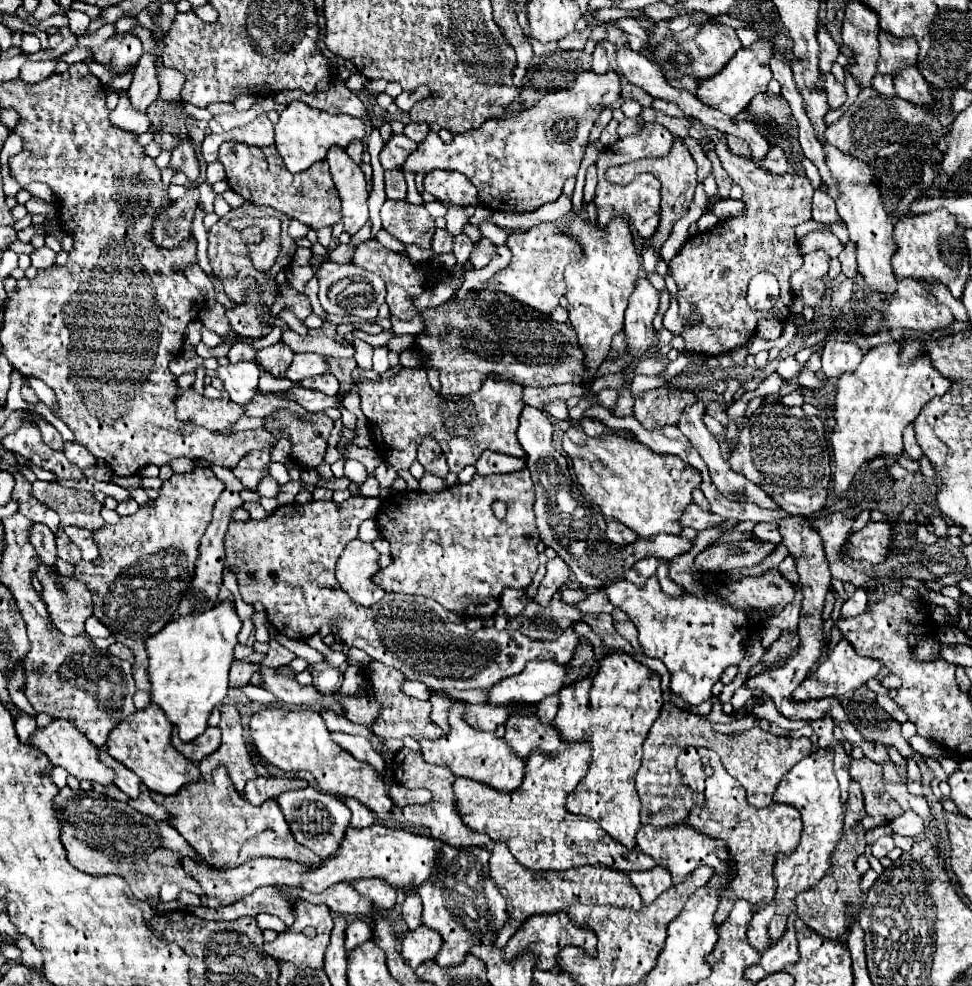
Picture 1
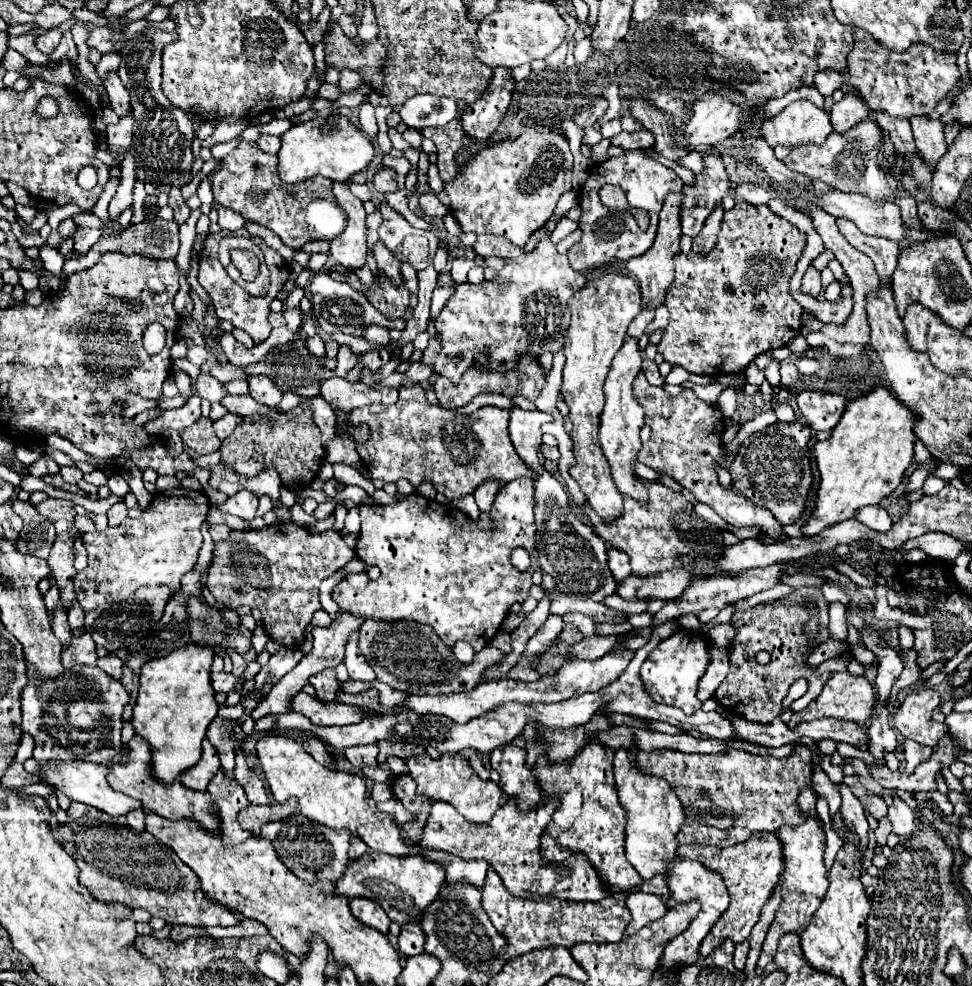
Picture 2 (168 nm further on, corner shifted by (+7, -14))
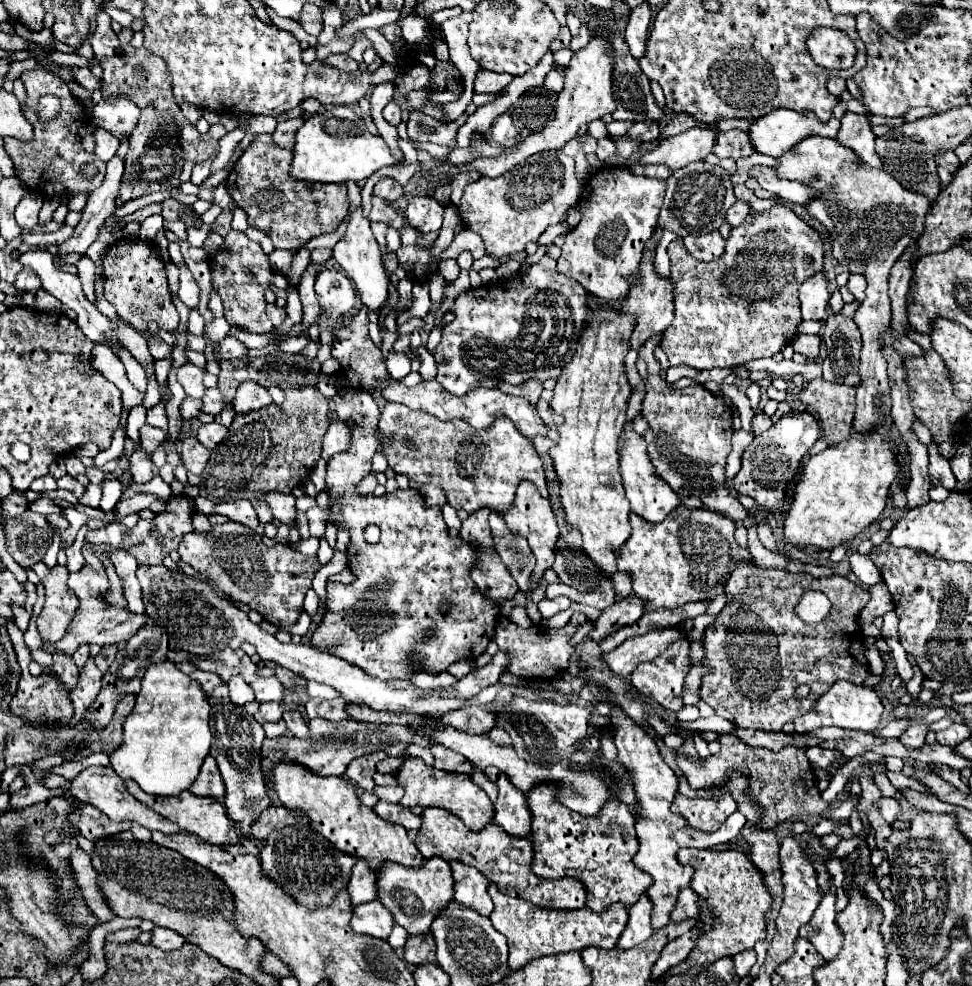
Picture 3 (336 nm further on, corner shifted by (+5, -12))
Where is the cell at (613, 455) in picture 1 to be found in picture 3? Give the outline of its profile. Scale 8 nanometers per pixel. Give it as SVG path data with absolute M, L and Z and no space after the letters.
M681 504L681 510L675 510L661 524L645 522L641 516L631 514L631 538L617 550L617 568L627 570L633 576L633 592L647 600L645 612L653 612L657 608L677 608L685 602L693 600L713 600L715 596L725 592L725 578L733 574L733 566L741 562L741 558L751 558L749 550L741 548L735 538L735 522L715 514L711 510L687 508Z

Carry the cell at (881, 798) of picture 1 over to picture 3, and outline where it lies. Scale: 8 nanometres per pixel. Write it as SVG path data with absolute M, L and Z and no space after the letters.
M851 796L851 800L847 798L845 802L841 802L835 810L829 812L829 818L833 820L843 820L843 818L849 818L849 812L859 804L859 796Z

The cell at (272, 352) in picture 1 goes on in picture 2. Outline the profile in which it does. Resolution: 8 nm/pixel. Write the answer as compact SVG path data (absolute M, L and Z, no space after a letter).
M251 376L249 380L249 396L257 400L263 406L277 408L281 400L281 390L275 386L275 382L267 380L267 376Z

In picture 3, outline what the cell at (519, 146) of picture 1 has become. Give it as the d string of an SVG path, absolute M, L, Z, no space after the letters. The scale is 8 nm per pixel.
M545 150L541 154L535 154L533 158L525 158L521 166L515 166L513 170L507 170L505 174L497 178L481 176L479 180L471 182L465 188L465 194L459 204L459 216L465 224L465 228L477 232L485 240L487 254L493 256L503 256L503 254L513 254L519 250L525 250L529 242L537 242L537 238L545 232L547 226L557 224L561 216L575 206L575 202L581 196L581 184L575 178L575 162L571 156L565 156L563 150Z

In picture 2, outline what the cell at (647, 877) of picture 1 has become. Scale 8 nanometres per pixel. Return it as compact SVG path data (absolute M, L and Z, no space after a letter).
M633 892L625 900L625 904L627 904L629 912L631 912L631 922L629 922L627 930L625 930L625 936L633 936L643 926L659 920L667 912L667 908L663 908L663 902L659 900L659 896L645 894L645 892Z

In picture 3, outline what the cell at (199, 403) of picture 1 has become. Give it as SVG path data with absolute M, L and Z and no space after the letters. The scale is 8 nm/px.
M187 436L181 442L181 458L185 462L187 472L201 474L205 464L209 462L209 454L211 450L205 450L205 446L201 446L201 442L197 442L195 436Z

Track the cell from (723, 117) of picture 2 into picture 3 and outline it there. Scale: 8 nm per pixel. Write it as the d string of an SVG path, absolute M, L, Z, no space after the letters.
M695 126L677 136L659 140L659 146L653 152L641 156L639 164L667 164L673 170L679 170L691 162L705 160L713 148L717 128L713 126Z

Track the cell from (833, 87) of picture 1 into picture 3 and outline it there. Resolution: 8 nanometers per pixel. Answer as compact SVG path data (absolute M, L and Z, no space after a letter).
M773 110L755 120L749 128L753 146L769 156L781 156L789 152L797 142L811 136L835 138L839 130L839 120L831 118L829 122L817 122L809 110L805 114L797 110Z

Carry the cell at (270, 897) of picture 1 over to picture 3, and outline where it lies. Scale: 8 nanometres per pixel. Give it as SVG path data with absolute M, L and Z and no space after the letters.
M155 928L153 930L153 946L161 948L161 950L175 950L181 948L185 944L185 938L181 938L181 934L169 930L169 928Z

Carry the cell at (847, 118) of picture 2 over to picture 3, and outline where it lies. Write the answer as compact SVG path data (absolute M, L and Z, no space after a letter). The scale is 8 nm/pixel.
M845 112L841 118L841 128L837 134L837 140L855 150L855 154L869 166L881 166L881 160L875 152L875 134L871 132L869 120L865 114L853 114Z

